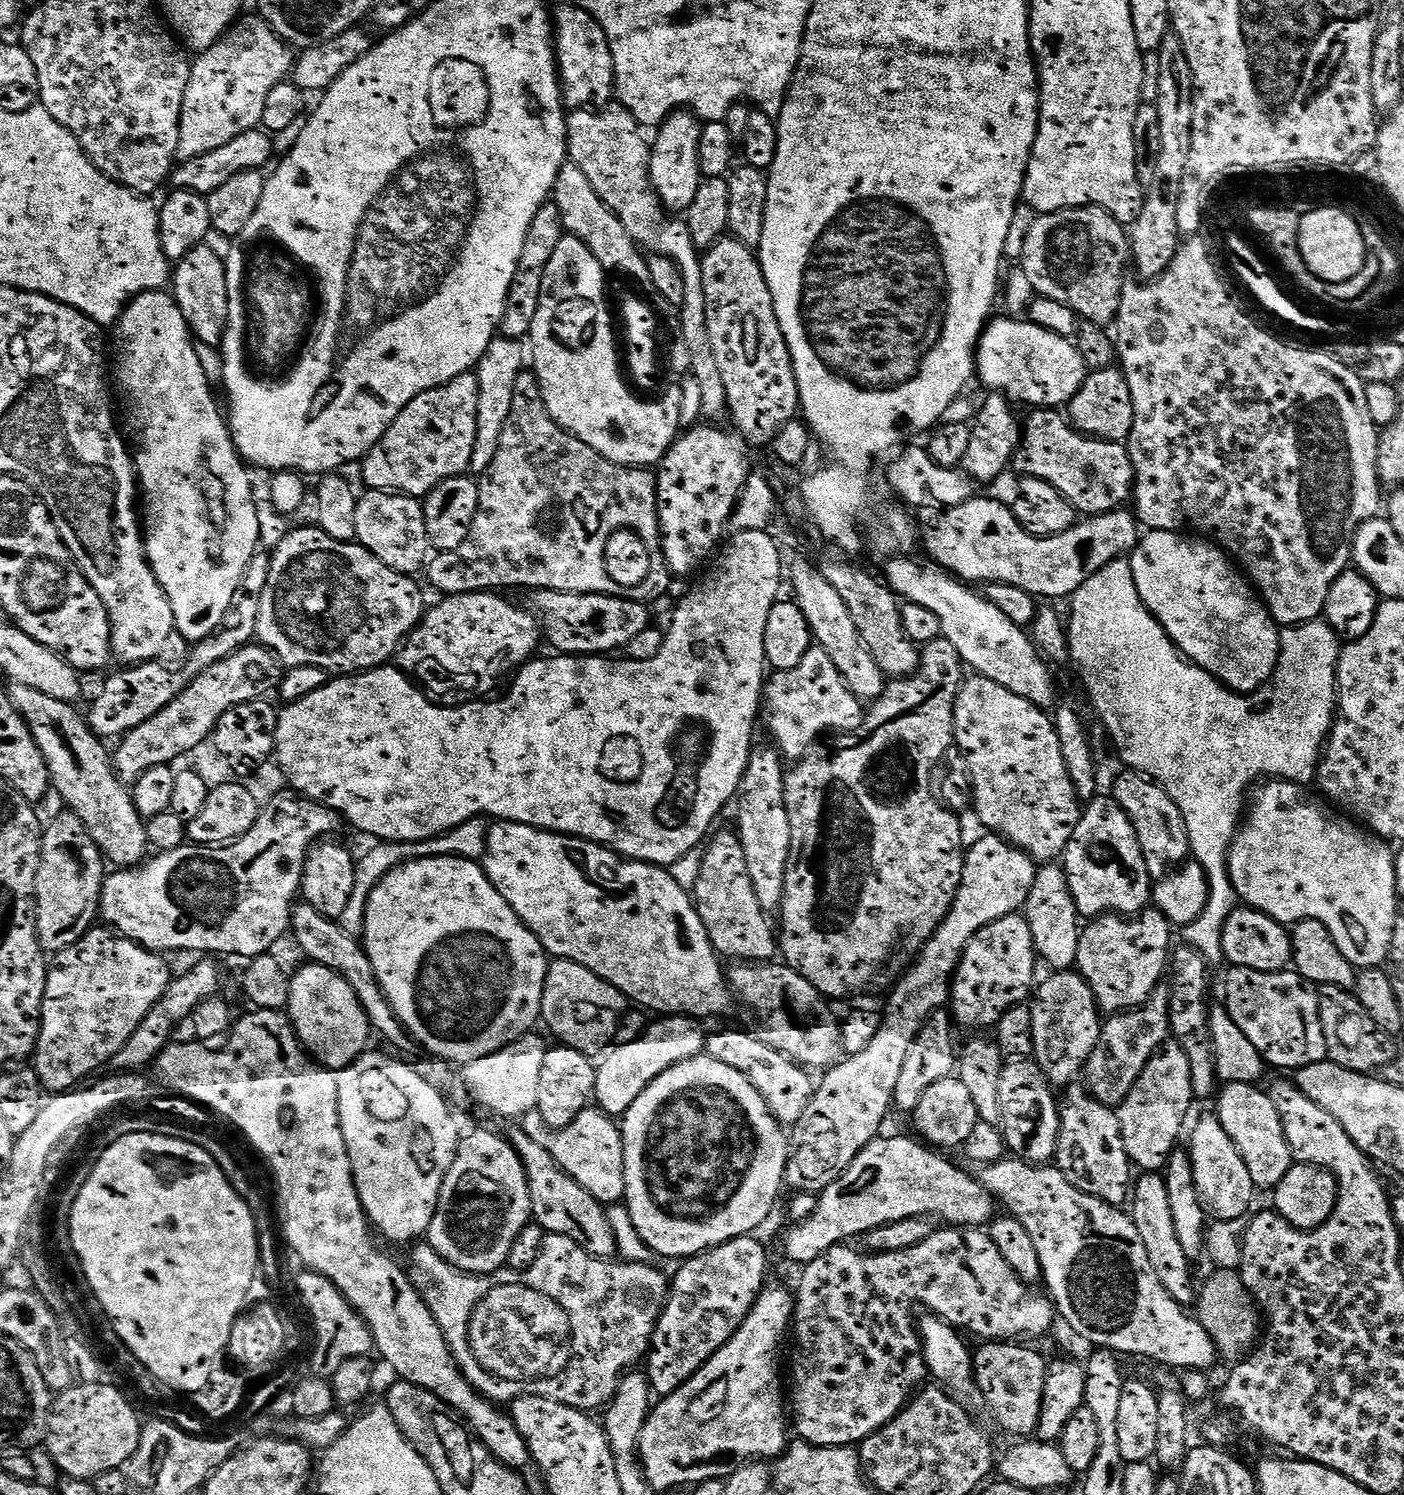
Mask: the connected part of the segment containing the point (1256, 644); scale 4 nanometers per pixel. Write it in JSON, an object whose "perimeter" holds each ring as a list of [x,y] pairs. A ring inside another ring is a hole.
{"perimeter":[[[1148,530],[1139,537],[1139,544],[1131,551],[1130,563],[1142,602],[1191,663],[1241,694],[1257,691],[1271,681],[1276,663],[1280,661],[1281,629],[1268,613],[1268,605],[1223,548],[1188,534]]]}

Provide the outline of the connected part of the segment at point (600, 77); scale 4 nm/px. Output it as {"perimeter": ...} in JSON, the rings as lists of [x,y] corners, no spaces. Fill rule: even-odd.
{"perimeter":[[[565,6],[560,12],[560,20],[558,16],[558,71],[565,109],[592,110],[613,99],[616,87],[614,58],[610,55],[602,26],[586,10]]]}

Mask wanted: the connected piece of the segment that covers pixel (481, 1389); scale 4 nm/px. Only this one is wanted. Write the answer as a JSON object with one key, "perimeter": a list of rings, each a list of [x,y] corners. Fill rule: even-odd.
{"perimeter":[[[416,1242],[411,1245],[412,1253],[408,1256],[408,1264],[406,1263],[408,1280],[422,1298],[422,1302],[426,1302],[430,1314],[434,1314],[446,1338],[448,1349],[451,1350],[452,1357],[456,1359],[456,1364],[460,1367],[461,1374],[485,1400],[499,1401],[499,1396],[506,1392],[505,1385],[496,1383],[490,1374],[486,1374],[486,1370],[482,1370],[482,1366],[478,1366],[468,1341],[472,1311],[476,1309],[477,1302],[494,1286],[493,1277],[488,1274],[463,1272],[437,1254],[431,1243],[424,1243]]]}

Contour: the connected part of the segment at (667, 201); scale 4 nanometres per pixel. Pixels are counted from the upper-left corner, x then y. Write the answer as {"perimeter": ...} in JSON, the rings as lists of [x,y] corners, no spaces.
{"perimeter":[[[677,110],[660,125],[655,133],[656,141],[651,141],[652,160],[648,164],[648,172],[652,175],[660,203],[669,213],[687,213],[688,207],[698,194],[698,186],[702,179],[698,162],[701,127],[701,121],[691,111]]]}

